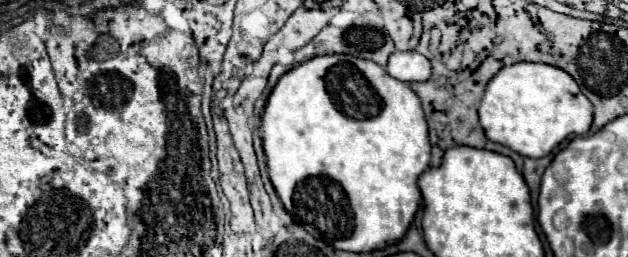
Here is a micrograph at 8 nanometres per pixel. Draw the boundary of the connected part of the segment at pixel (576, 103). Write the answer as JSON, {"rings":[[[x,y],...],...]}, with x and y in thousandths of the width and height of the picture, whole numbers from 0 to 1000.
{"rings":[[[825,241],[793,272],[764,397],[764,482],[783,553],[841,615],[876,599],[911,521],[933,521],[943,482],[943,405],[904,280],[876,249]]]}

